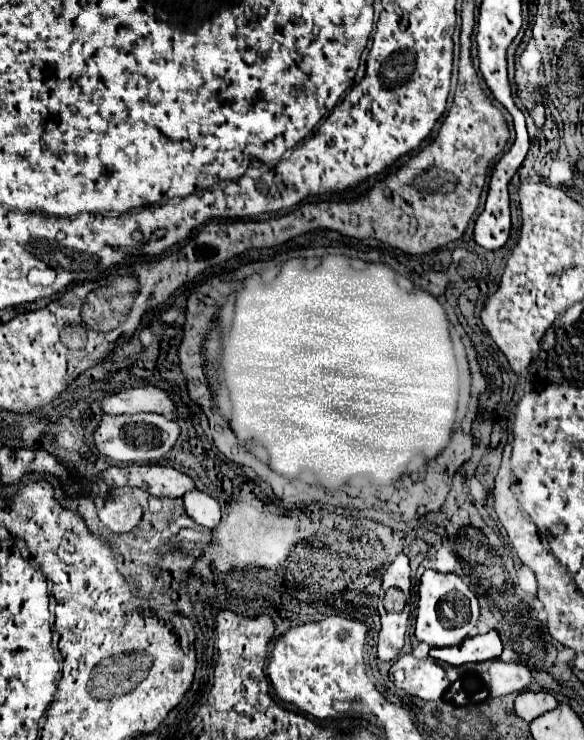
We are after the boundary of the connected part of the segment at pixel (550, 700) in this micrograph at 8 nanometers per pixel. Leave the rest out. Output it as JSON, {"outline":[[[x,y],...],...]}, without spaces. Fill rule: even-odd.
{"outline":[[[520,692],[516,696],[516,702],[514,702],[514,714],[526,722],[532,722],[534,718],[554,710],[558,706],[556,698],[548,692]]]}

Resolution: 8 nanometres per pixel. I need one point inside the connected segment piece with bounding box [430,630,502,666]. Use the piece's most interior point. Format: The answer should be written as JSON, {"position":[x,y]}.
{"position":[488,647]}

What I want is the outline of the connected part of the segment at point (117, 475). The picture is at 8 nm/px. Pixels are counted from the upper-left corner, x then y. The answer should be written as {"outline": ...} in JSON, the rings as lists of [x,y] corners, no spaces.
{"outline":[[[160,464],[112,466],[102,474],[102,478],[112,486],[136,486],[160,498],[182,498],[186,492],[194,490],[190,476]]]}

